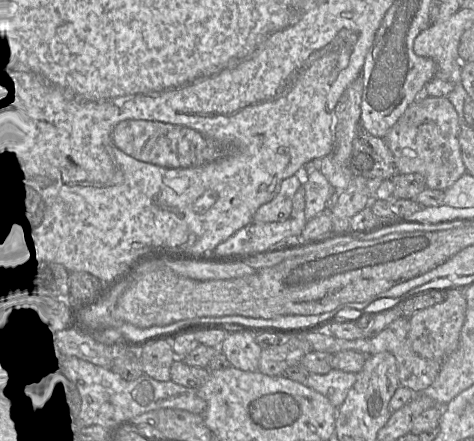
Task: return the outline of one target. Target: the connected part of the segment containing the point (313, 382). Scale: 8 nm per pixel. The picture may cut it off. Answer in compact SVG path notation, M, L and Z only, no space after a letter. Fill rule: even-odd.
M333 368L327 374L310 374L304 385L321 393L338 409L357 381L357 374Z

